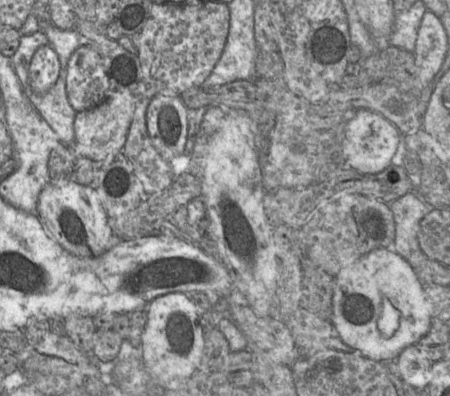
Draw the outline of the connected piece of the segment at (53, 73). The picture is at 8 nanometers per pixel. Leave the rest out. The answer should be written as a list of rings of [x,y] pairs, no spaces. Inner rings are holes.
[[[51,45],[41,46],[34,53],[30,64],[31,89],[38,94],[47,92],[59,78],[60,61]]]

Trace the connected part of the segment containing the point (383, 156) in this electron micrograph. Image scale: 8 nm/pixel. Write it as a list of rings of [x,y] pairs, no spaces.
[[[359,109],[345,122],[344,162],[362,175],[377,174],[390,166],[400,141],[401,133],[383,115],[369,109]]]

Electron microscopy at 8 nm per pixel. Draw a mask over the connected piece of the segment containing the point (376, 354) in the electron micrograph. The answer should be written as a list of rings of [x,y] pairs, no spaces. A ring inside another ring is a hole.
[[[377,248],[363,255],[349,266],[344,267],[333,279],[333,311],[331,323],[335,334],[348,346],[358,351],[363,356],[373,359],[377,362],[395,361],[398,355],[408,346],[414,345],[428,332],[432,318],[430,315],[430,306],[428,304],[423,284],[418,278],[410,264],[392,248]]]

